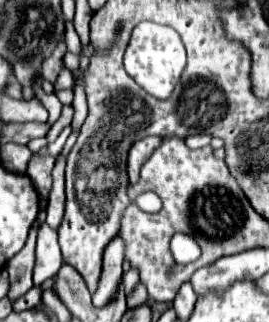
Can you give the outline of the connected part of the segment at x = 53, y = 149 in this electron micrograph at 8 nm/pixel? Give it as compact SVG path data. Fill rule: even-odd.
M64 128L64 132L56 138L56 142L48 144L48 146L44 148L44 152L46 152L46 154L50 154L50 156L58 156L58 154L62 152L62 148L64 148L64 142L66 142L68 134L70 134L70 128Z

